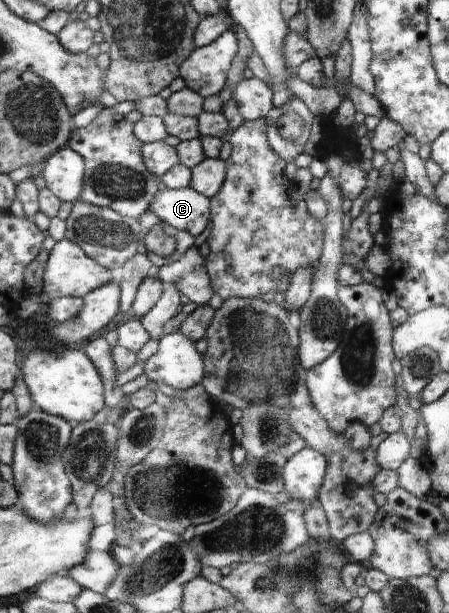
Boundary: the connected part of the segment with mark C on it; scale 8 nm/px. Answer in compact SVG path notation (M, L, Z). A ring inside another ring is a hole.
M190 185L179 189L165 188L158 192L150 210L162 221L164 231L168 236L174 237L179 231L187 231L196 238L209 225L211 200Z

